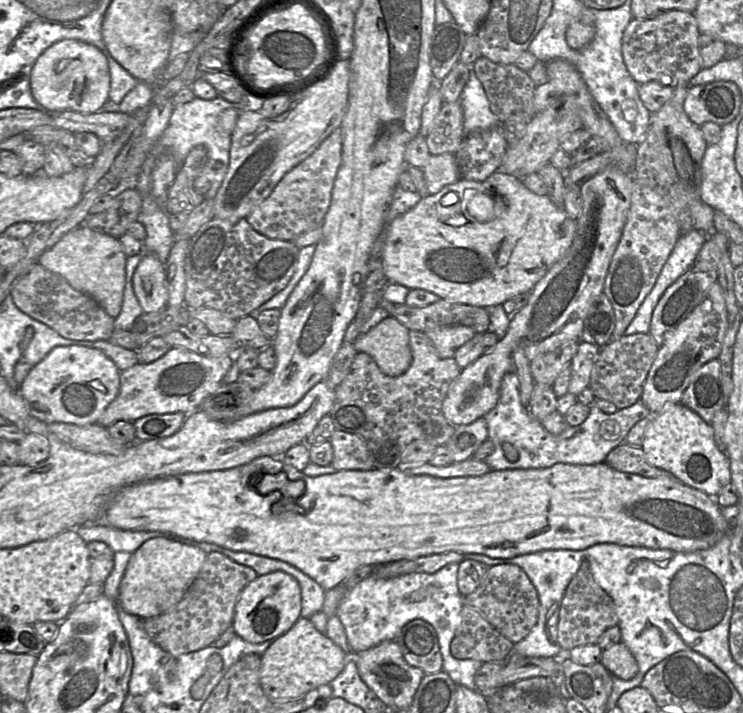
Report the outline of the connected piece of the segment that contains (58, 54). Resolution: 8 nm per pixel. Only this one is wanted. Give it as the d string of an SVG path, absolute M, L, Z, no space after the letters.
M76 39L58 41L37 58L31 71L30 88L34 99L48 112L98 112L109 99L108 61L94 45Z

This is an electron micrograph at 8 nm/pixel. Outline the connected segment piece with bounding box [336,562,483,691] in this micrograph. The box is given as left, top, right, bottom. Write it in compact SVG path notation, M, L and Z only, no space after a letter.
M459 563L445 565L435 573L416 572L393 578L369 575L349 587L340 602L336 616L344 626L350 650L357 654L383 641L395 640L403 627L412 620L421 619L433 626L443 658L443 670L456 685L477 691L475 675L483 664L477 660L457 659L450 651L451 642L461 623L464 596L457 586Z

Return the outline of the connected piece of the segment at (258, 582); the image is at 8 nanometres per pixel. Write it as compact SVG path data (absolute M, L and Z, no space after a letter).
M283 571L258 575L241 591L235 605L232 629L237 636L252 643L272 640L287 632L301 617L299 582Z

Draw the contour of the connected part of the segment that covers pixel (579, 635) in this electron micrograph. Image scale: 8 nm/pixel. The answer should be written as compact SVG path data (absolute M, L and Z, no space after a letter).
M584 561L576 575L569 582L561 601L557 625L557 641L564 656L571 649L587 644L597 644L602 634L618 625L618 617L611 597L594 581Z

